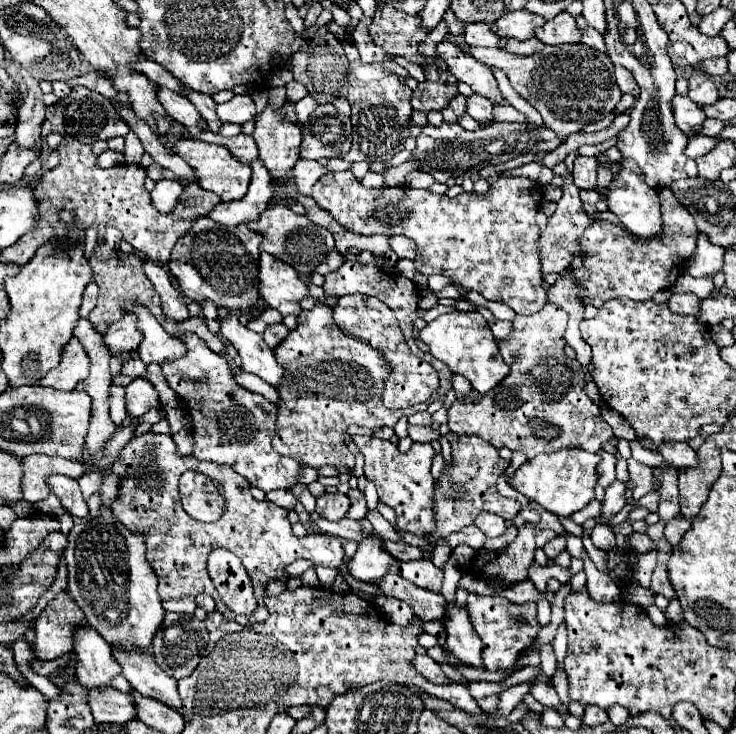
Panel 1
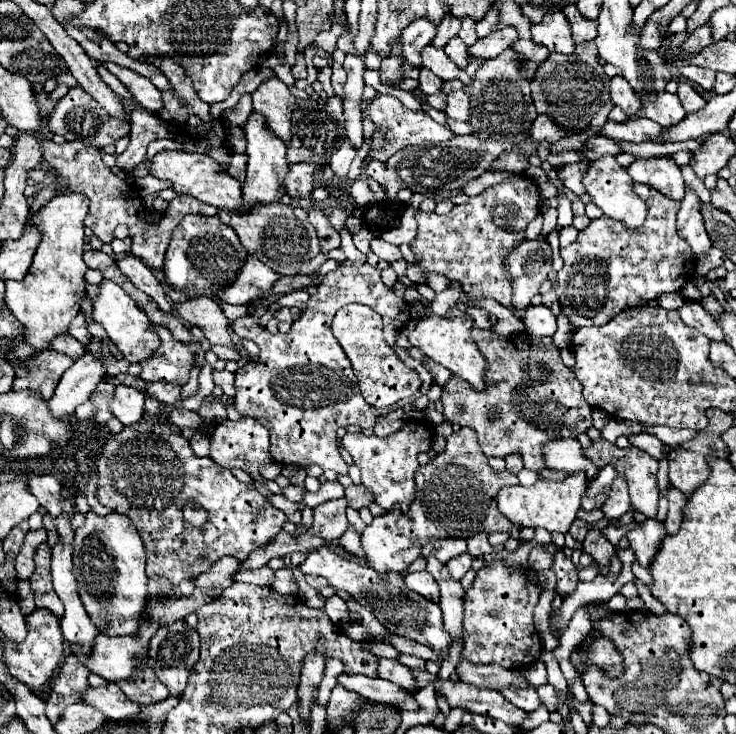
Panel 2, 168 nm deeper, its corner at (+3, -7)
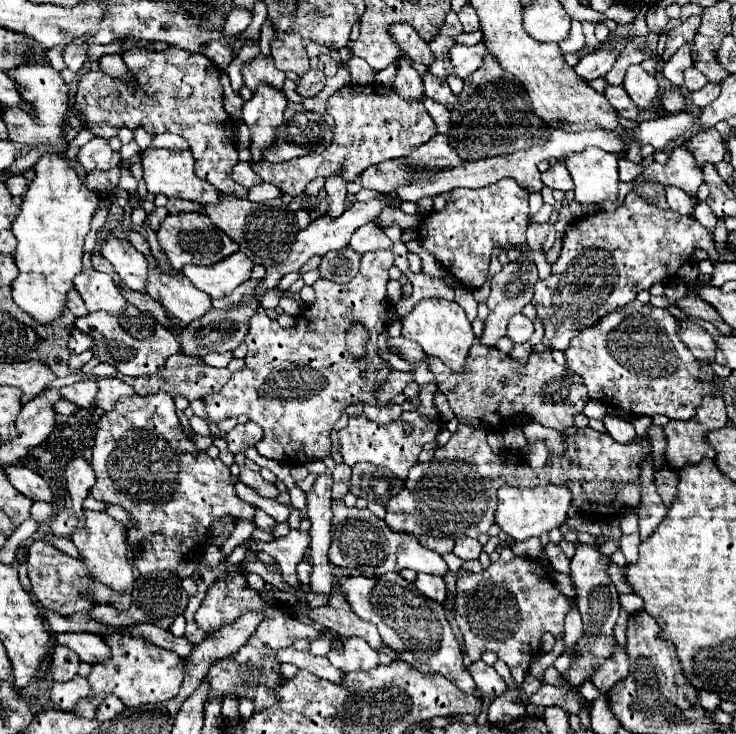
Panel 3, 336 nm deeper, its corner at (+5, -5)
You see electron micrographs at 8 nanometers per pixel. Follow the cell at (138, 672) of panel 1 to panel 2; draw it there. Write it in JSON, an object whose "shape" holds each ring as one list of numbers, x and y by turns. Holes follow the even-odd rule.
{"shape":[[142,624,138,636,112,638,98,634,92,642,90,654,84,654,78,644,70,644,70,650,90,672,106,678,108,682,118,682,130,678,138,670,138,664,142,662,142,656,148,648,148,640,154,636,154,632,156,630,152,630,150,624]]}

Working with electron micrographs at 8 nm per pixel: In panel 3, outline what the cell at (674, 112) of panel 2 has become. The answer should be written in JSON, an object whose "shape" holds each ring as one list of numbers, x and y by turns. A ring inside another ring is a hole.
{"shape":[[630,66,624,78,626,92,636,102,638,108,644,108,648,112,654,112,658,118,666,118,668,112,660,106,660,86,654,76,644,72,640,66]]}

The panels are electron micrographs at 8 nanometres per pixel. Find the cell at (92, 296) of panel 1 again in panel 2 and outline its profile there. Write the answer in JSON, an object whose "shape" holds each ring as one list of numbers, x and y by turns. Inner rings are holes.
{"shape":[[80,312,74,320,72,320,72,324,70,324,70,330,68,330,78,342,82,342,84,346,92,340,92,334,88,332,88,326,86,326,86,318,84,318,84,314]]}

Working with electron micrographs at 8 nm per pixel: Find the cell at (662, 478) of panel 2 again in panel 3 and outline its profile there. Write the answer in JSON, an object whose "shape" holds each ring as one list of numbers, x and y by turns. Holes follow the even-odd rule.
{"shape":[[634,416,632,419,636,434,642,438,648,437,648,428,651,422,652,418,649,416]]}

